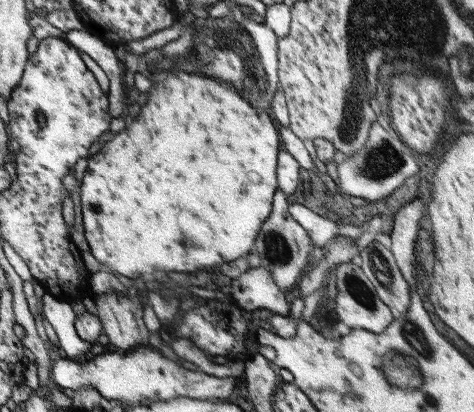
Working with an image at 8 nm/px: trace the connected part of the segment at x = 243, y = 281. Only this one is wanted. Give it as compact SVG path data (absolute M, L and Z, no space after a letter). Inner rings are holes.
M264 267L251 268L232 279L227 291L246 314L255 309L269 309L275 314L290 316L290 305L286 303L284 293L278 289L272 273Z

